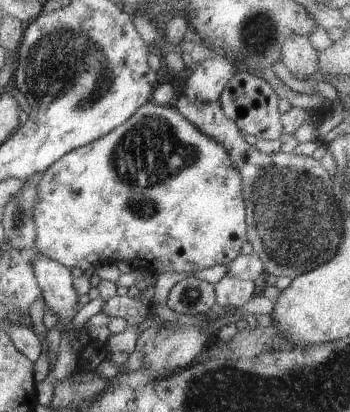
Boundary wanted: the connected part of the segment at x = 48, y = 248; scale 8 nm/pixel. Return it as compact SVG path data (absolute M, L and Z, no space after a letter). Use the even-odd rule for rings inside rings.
M146 102L124 124L120 124L102 138L64 154L44 172L42 180L36 186L36 208L34 208L34 222L38 228L36 246L41 254L46 254L48 258L64 264L70 268L70 271L73 268L79 268L84 274L91 273L102 264L117 264L121 261L131 263L134 270L141 269L152 274L171 271L188 274L188 272L201 271L218 264L228 266L235 258L238 258L242 245L248 241L242 187L243 178L234 166L224 144L212 140L208 134L202 134L202 130L197 130L196 126L181 116L174 106L160 106Z

